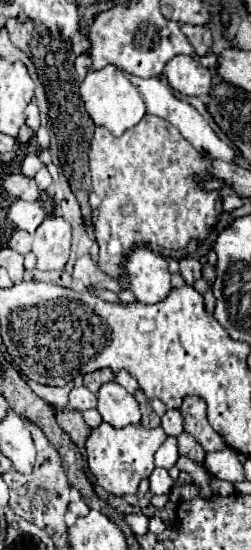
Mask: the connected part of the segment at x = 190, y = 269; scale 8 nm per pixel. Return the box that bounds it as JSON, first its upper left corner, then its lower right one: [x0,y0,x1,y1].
[180,256,202,284]

